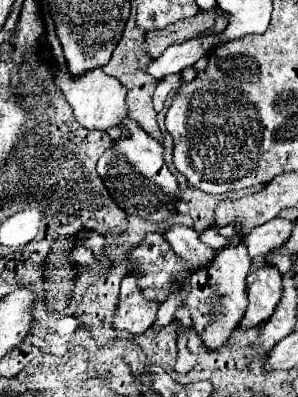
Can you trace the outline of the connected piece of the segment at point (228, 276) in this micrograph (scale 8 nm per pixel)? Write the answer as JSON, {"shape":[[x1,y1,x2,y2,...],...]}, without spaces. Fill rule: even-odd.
{"shape":[[235,224,223,226,219,234,227,238,227,244,217,250,213,264,205,264,201,272,193,272,189,276,189,296,185,296,185,308,189,310,193,328,209,350,221,348,229,340,233,328,239,326,247,308,247,276,251,270,251,258,247,254,245,240,237,234]]}

